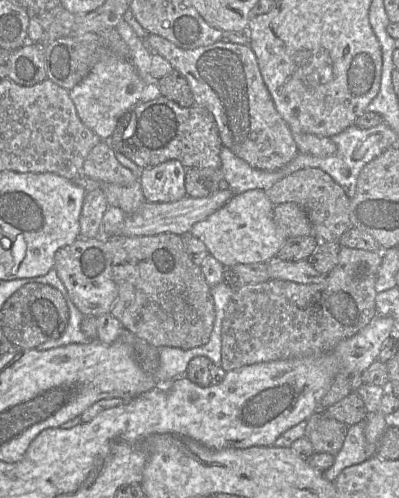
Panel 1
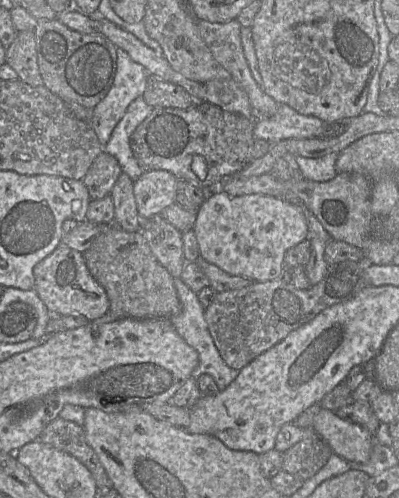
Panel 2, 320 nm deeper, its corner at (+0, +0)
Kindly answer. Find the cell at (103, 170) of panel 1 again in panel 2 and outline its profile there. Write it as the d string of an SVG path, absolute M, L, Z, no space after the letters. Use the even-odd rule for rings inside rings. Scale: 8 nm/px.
M122 172L118 180L116 181L110 195L114 203L114 212L115 212L114 223L126 232L139 231L141 229L141 220L148 220L148 219L141 219L139 217L137 204L136 204L135 196L134 196L134 181L126 173Z

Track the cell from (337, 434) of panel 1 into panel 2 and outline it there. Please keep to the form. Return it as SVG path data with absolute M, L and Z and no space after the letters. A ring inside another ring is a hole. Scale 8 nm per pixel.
M312 427L304 429L303 438L283 453L282 470L308 480L327 463L333 451Z

